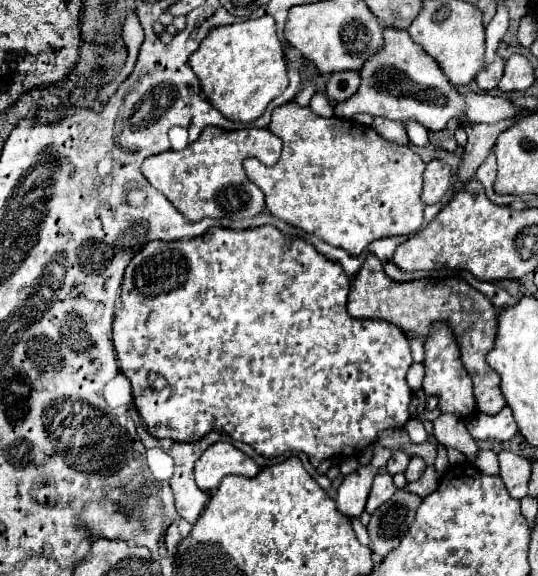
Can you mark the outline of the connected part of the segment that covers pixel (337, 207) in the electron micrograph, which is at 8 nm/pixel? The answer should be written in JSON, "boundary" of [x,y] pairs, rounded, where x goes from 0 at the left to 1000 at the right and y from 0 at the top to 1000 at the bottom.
{"boundary":[[[546,174],[509,188],[506,194],[506,212],[498,219],[502,229],[509,229],[513,236],[520,236],[524,243],[524,267],[520,267],[520,278],[509,285],[509,288],[491,288],[483,285],[476,274],[461,274],[454,278],[454,295],[457,295],[457,306],[491,333],[494,340],[494,365],[528,382],[532,389],[546,392],[546,396],[558,396],[561,403],[572,403],[572,406],[584,406],[591,413],[599,413],[606,424],[613,427],[632,427],[636,434],[647,434],[647,441],[654,444],[665,444],[688,420],[703,417],[703,413],[717,413],[717,410],[736,410],[736,406],[762,406],[762,403],[773,403],[784,389],[784,365],[788,365],[788,354],[781,347],[781,337],[784,337],[784,299],[792,292],[788,278],[762,257],[762,253],[740,253],[732,247],[721,247],[714,243],[699,226],[691,226],[688,219],[677,219],[677,215],[665,215],[658,208],[639,208],[639,205],[595,205],[587,198],[580,198],[576,188],[561,188],[554,184]]]}

